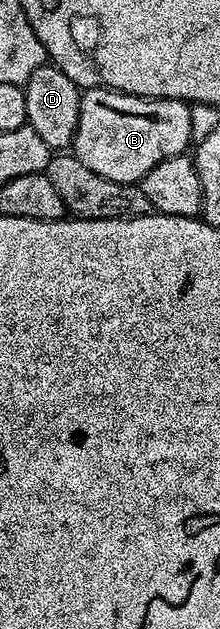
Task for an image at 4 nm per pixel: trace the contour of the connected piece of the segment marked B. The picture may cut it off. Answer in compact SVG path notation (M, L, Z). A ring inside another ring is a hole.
M91 87L81 92L72 153L84 165L88 165L92 173L100 173L100 177L108 177L108 181L138 185L148 172L160 165L160 161L183 154L186 146L191 146L191 133L190 107L181 99L141 99L122 91L111 91L108 87Z

